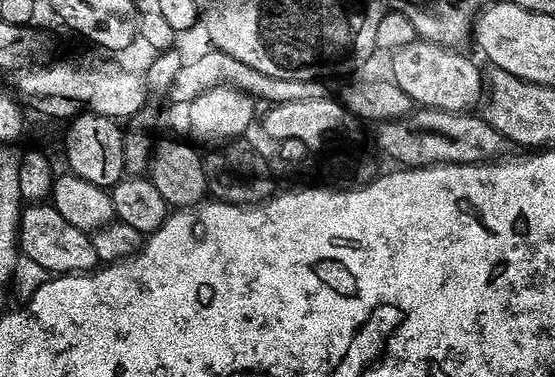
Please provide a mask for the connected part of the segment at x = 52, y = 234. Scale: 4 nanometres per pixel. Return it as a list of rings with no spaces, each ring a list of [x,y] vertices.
[[[35,202],[22,209],[17,238],[20,253],[47,271],[47,274],[74,275],[90,272],[100,263],[91,236],[77,226],[72,226],[71,222],[66,221],[63,215],[47,202]]]

